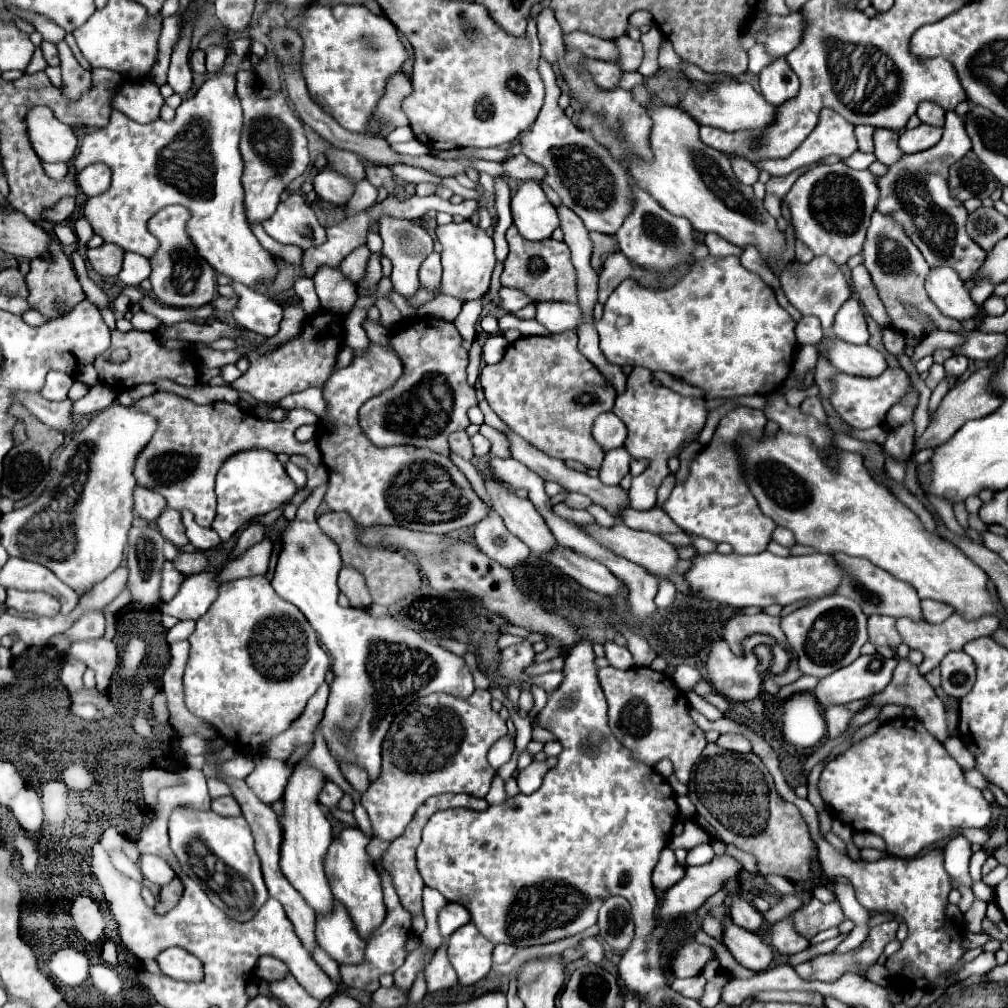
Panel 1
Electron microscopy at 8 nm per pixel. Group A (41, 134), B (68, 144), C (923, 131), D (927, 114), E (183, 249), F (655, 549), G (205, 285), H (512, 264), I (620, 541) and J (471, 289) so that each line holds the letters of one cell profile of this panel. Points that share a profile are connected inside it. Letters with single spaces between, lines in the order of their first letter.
A B
C
D
E G
F I
H
J

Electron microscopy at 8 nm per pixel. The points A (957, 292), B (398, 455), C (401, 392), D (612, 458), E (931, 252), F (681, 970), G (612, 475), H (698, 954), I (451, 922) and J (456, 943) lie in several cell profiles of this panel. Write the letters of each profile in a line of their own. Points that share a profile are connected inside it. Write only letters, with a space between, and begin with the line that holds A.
A
B
C
D G
E
F H
I
J

